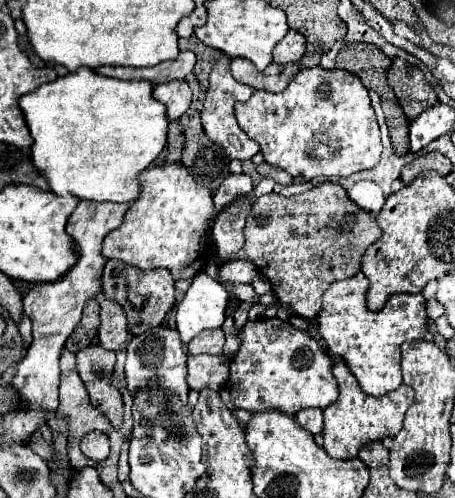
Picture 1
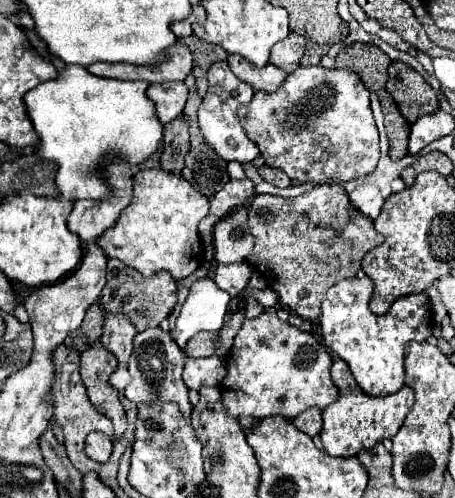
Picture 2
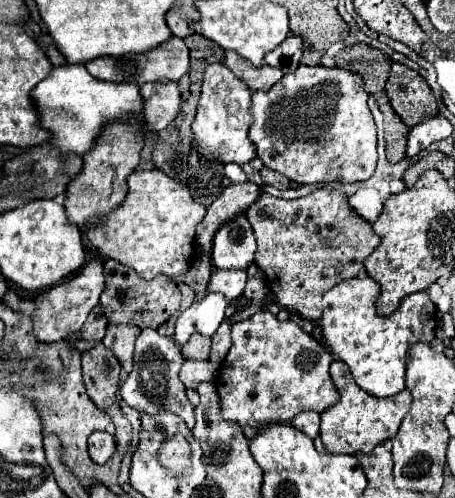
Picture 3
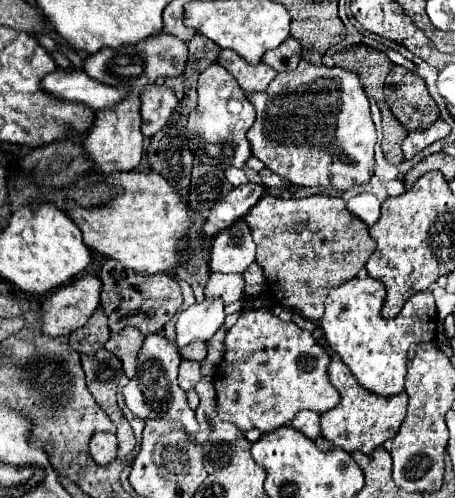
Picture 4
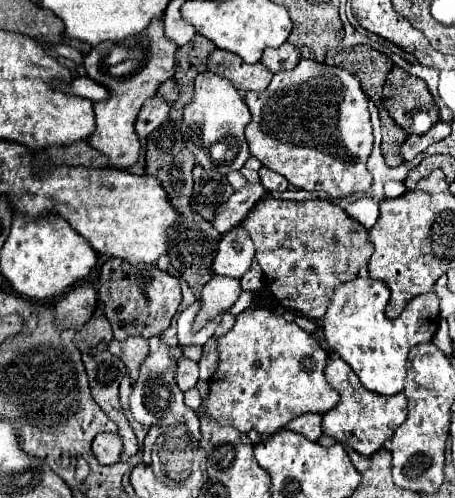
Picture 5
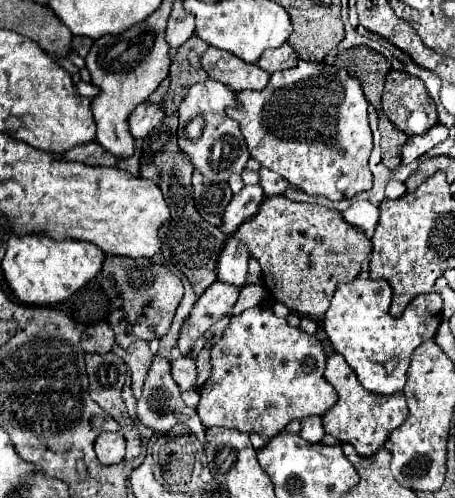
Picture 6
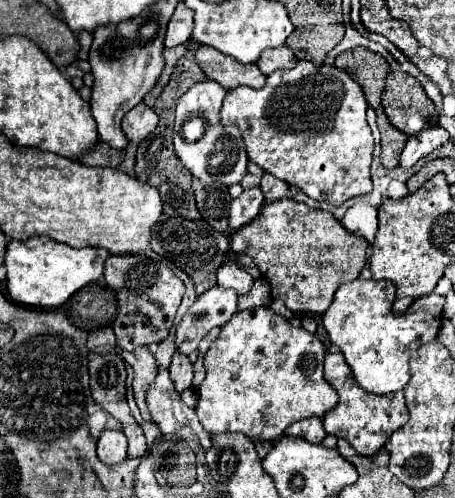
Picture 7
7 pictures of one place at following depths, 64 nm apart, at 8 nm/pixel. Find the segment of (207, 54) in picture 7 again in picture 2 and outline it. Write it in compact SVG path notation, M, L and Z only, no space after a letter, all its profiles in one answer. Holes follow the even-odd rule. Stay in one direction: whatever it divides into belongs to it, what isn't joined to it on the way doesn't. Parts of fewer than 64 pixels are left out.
M230 54L228 66L240 80L250 84L254 90L264 90L264 92L276 92L282 86L282 80L288 76L284 70L272 64L266 64L264 68L256 68L240 54Z

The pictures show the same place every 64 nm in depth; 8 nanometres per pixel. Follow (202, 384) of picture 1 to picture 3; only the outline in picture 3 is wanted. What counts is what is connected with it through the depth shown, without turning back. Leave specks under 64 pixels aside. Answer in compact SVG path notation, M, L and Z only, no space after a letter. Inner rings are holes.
M186 360L180 368L180 380L186 388L196 388L204 380L214 380L216 378L216 366L210 364L208 360Z

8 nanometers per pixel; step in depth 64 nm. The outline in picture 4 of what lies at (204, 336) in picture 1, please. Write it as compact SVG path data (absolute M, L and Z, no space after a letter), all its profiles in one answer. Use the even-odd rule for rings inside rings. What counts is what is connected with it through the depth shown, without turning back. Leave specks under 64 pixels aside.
M196 340L184 348L180 348L180 356L186 358L186 360L196 360L196 362L202 362L206 358L206 342L202 340Z

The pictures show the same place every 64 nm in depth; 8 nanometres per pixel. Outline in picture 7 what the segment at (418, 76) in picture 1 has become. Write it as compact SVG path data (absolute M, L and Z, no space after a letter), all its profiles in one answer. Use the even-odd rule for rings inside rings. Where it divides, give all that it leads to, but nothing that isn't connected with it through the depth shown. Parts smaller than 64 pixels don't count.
M390 72L382 92L382 106L388 120L408 136L438 124L434 102L422 86L406 72Z

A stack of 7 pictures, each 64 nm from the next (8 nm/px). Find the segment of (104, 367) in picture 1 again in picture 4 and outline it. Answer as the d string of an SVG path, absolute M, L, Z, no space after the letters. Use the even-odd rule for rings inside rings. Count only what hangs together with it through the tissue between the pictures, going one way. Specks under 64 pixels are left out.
M100 350L94 356L82 356L82 368L86 372L86 382L88 382L88 390L94 396L96 404L108 414L108 418L114 420L114 424L118 426L118 458L126 458L134 446L136 446L136 438L134 432L128 424L128 420L124 418L120 406L116 404L116 388L118 382L124 374L122 370L122 362L108 350Z

